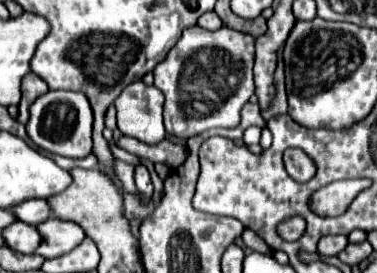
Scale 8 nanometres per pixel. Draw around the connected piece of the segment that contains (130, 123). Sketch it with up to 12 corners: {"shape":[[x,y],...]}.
{"shape":[[142,80],[116,98],[118,130],[154,144],[166,136],[164,94]]}

